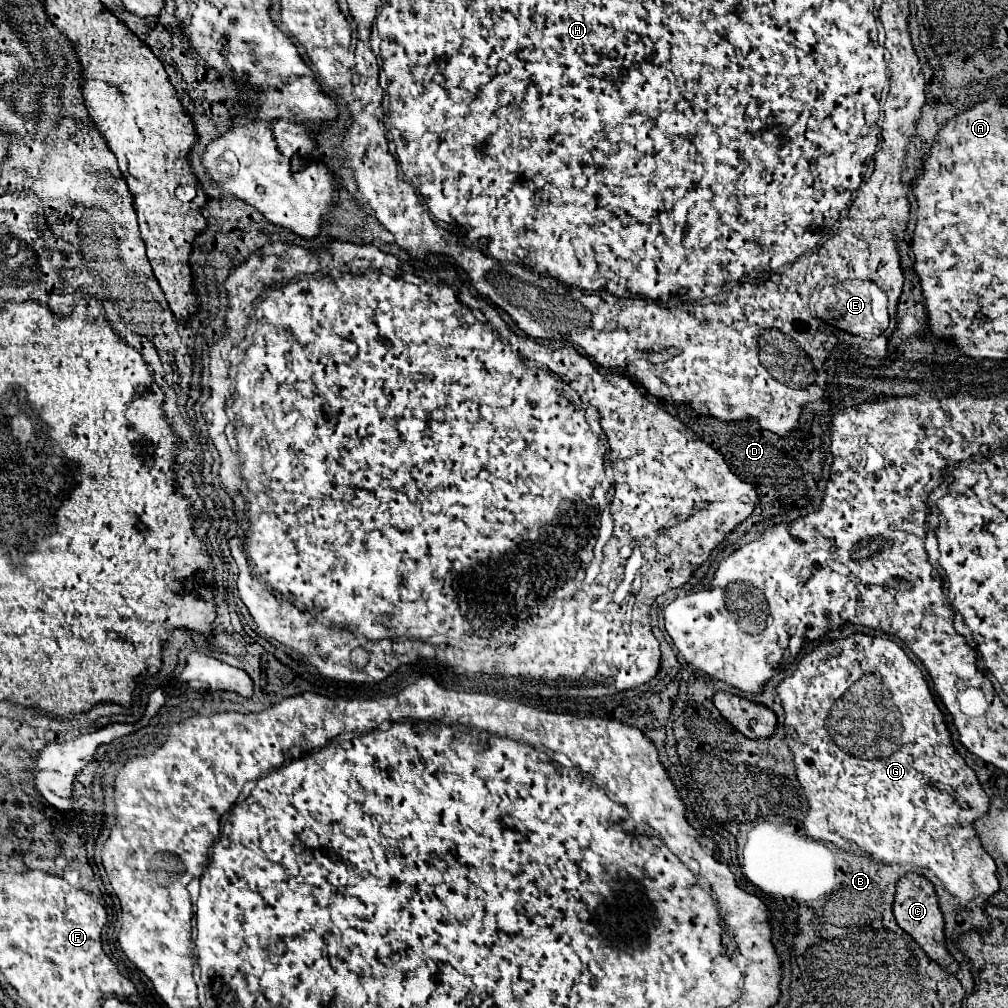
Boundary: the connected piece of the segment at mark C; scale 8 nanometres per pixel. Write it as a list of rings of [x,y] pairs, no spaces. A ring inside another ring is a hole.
[[[906,874],[898,880],[896,884],[896,898],[894,898],[894,916],[900,928],[904,928],[922,948],[924,952],[936,960],[940,966],[944,966],[950,972],[958,970],[958,964],[952,960],[952,956],[948,954],[946,946],[944,946],[944,918],[942,912],[938,908],[938,896],[936,896],[936,888],[930,880],[926,880],[920,874]]]

